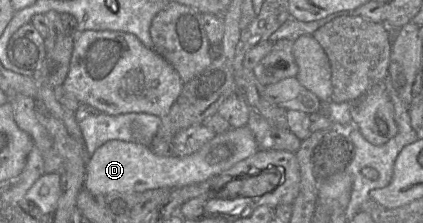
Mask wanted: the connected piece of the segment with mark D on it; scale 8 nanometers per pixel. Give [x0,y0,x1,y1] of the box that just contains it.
[83,126,258,196]

